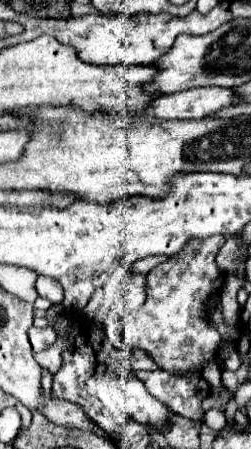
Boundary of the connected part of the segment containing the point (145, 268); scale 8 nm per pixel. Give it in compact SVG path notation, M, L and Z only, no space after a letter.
M164 255L148 256L141 260L136 261L139 262L139 270L133 270L133 265L131 267L131 270L135 273L147 274L155 266L157 266L160 263L163 263L163 260L167 260L167 258L169 258L169 256Z

